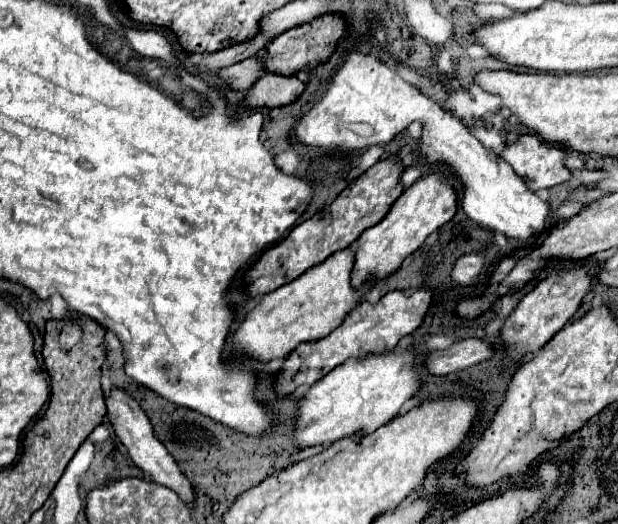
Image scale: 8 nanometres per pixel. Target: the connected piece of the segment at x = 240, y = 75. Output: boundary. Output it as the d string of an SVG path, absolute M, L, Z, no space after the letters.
M253 55L245 61L239 61L231 67L225 67L219 71L219 77L223 79L225 87L231 89L251 89L263 75L265 75L265 67L263 67L263 59L261 55Z

